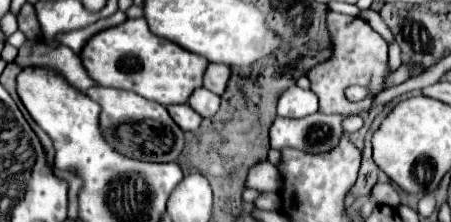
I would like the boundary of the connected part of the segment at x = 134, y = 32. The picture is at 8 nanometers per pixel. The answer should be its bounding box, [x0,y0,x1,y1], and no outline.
[81,18,207,106]

